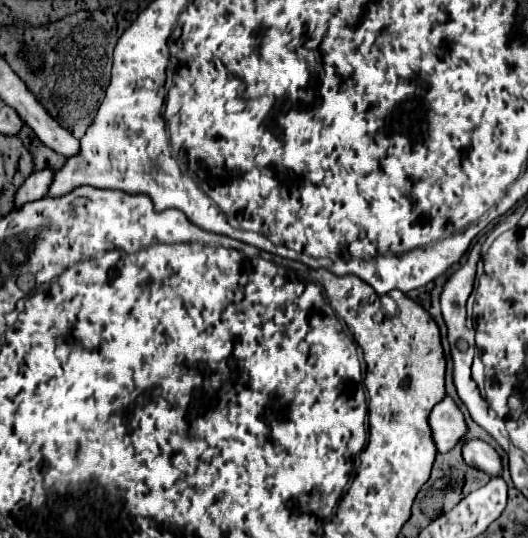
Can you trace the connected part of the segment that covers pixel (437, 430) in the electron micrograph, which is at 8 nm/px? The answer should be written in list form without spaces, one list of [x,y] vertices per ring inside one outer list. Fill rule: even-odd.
[[[445,397],[429,417],[429,425],[433,429],[433,439],[437,441],[439,453],[449,453],[459,441],[467,435],[467,423],[457,403],[451,397]]]

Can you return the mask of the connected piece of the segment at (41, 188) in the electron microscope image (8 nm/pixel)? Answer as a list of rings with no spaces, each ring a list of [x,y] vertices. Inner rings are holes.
[[[41,169],[41,171],[35,171],[31,177],[27,177],[27,181],[21,185],[21,191],[17,191],[15,207],[21,207],[29,201],[37,201],[45,197],[53,177],[55,177],[55,169]]]

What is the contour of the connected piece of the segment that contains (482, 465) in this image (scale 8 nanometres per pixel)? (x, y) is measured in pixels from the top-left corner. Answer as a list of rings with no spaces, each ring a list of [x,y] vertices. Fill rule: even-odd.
[[[479,439],[463,441],[463,457],[465,457],[467,465],[477,467],[491,477],[497,477],[503,471],[501,455],[485,441],[479,441]]]

